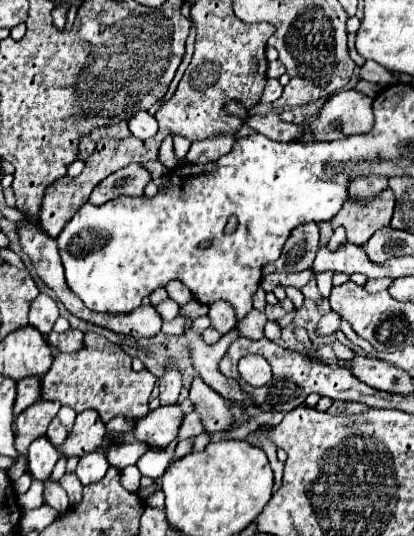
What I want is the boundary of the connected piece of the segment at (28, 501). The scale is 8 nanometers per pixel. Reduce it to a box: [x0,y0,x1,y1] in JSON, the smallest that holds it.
[16,468,44,511]

